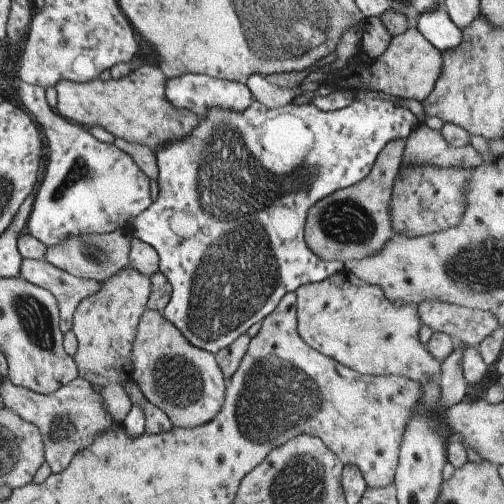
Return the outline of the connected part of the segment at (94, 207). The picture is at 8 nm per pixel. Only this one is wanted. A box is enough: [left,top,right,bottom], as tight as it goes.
[18,82,152,247]

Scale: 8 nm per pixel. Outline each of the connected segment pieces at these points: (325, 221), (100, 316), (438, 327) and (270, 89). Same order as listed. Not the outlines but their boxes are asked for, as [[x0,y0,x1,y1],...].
[[304,138,406,263],[72,264,152,424],[418,303,499,347],[246,74,305,108]]

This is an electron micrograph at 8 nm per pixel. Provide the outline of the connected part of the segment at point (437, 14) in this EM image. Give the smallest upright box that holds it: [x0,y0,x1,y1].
[416,4,462,50]

